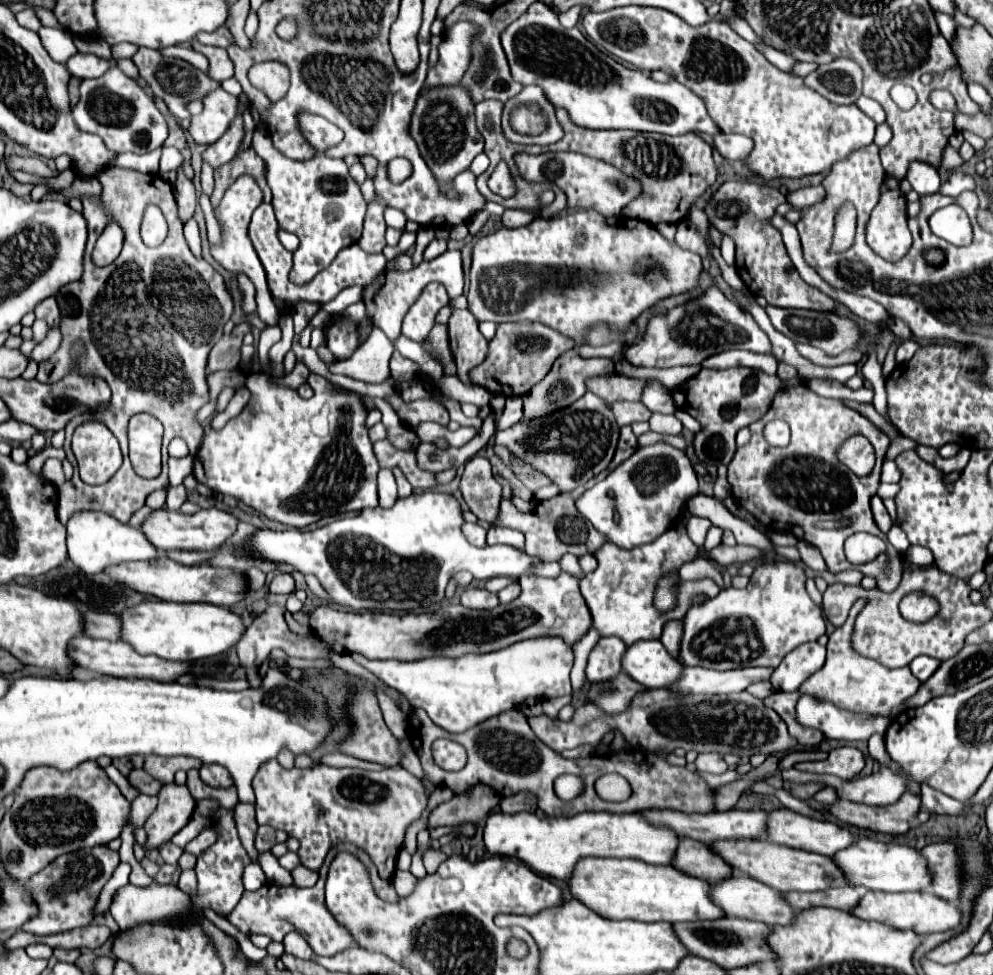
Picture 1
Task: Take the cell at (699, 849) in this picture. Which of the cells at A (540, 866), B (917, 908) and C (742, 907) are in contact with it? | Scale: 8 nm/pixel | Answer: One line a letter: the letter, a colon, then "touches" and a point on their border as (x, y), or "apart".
A: touches (675, 851)
B: apart
C: touches (721, 879)

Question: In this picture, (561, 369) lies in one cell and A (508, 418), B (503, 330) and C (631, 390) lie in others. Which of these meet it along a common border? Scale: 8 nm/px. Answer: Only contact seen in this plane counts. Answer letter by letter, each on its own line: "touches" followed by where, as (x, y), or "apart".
A: touches (522, 406)
B: touches (549, 369)
C: touches (596, 374)

